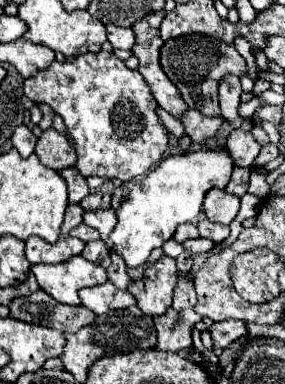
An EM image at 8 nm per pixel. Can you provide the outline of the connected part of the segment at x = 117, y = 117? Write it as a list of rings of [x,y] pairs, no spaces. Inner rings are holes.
[[[100,50],[98,54],[86,52],[82,56],[66,60],[64,64],[54,62],[50,68],[24,80],[24,94],[36,104],[46,102],[48,106],[52,106],[56,114],[64,118],[68,134],[76,142],[76,154],[78,154],[76,168],[86,178],[106,176],[128,182],[148,172],[152,166],[156,166],[162,160],[162,154],[168,146],[166,128],[160,124],[154,112],[158,104],[146,80],[142,80],[142,74],[138,70],[126,68],[126,64],[120,58],[116,58],[112,52],[104,52],[104,50]]]

